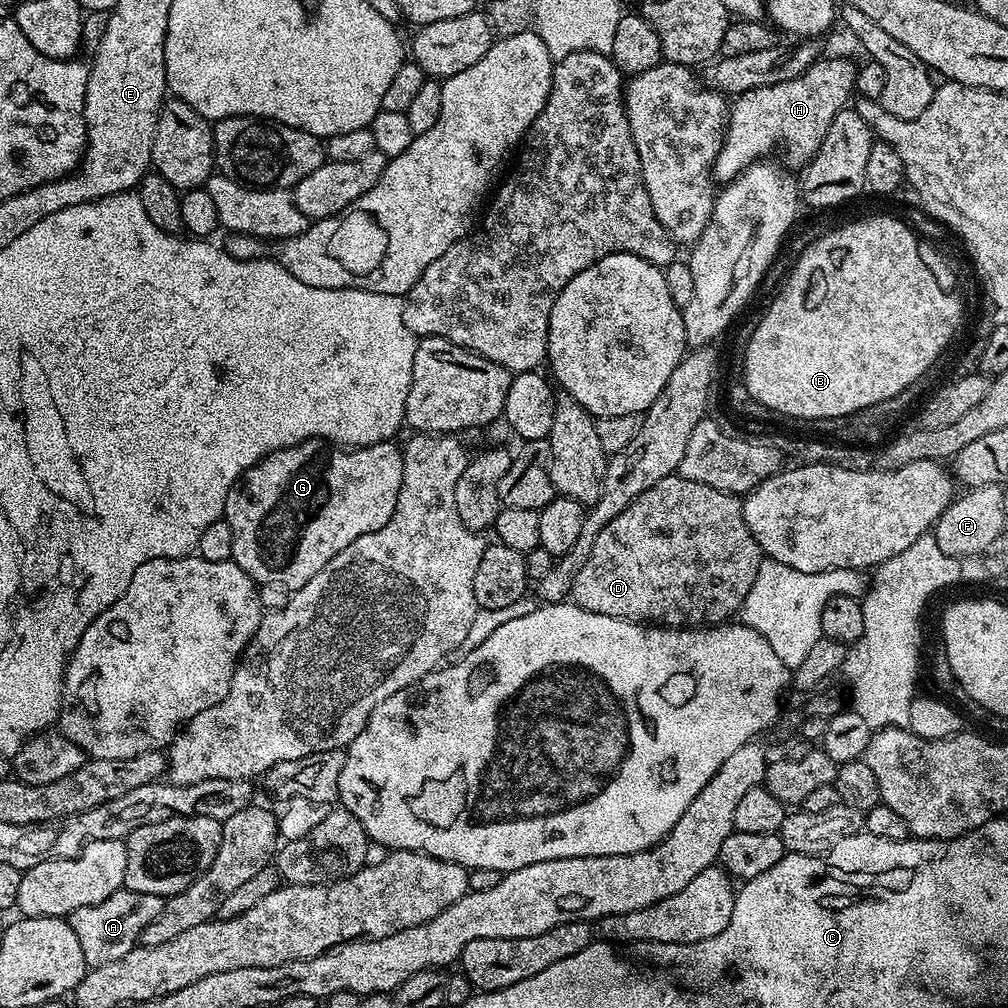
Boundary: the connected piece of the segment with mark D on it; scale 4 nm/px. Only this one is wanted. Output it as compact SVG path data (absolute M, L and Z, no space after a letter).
M673 474L634 498L601 530L586 566L574 579L570 600L594 614L635 620L649 626L715 626L731 621L743 608L746 594L750 594L750 586L758 578L761 559L758 542L754 542L750 526L746 526L741 497Z

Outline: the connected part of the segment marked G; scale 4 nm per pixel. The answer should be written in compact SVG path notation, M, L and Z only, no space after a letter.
M307 440L301 444L271 452L263 460L259 460L253 468L246 470L237 478L236 485L232 487L226 498L223 519L227 520L230 526L230 534L234 534L232 560L247 576L256 581L257 585L278 582L279 585L289 590L306 586L306 582L310 582L310 578L314 578L314 574L318 574L318 570L322 570L326 566L326 562L330 562L330 558L334 558L334 554L342 554L342 550L346 550L346 546L350 546L350 542L354 542L354 538L362 538L362 534L370 534L374 530L386 526L386 522L390 522L402 486L402 462L404 461L403 451L399 447L395 448L394 445L395 443L385 442L371 444L365 448L347 448L326 440Z

